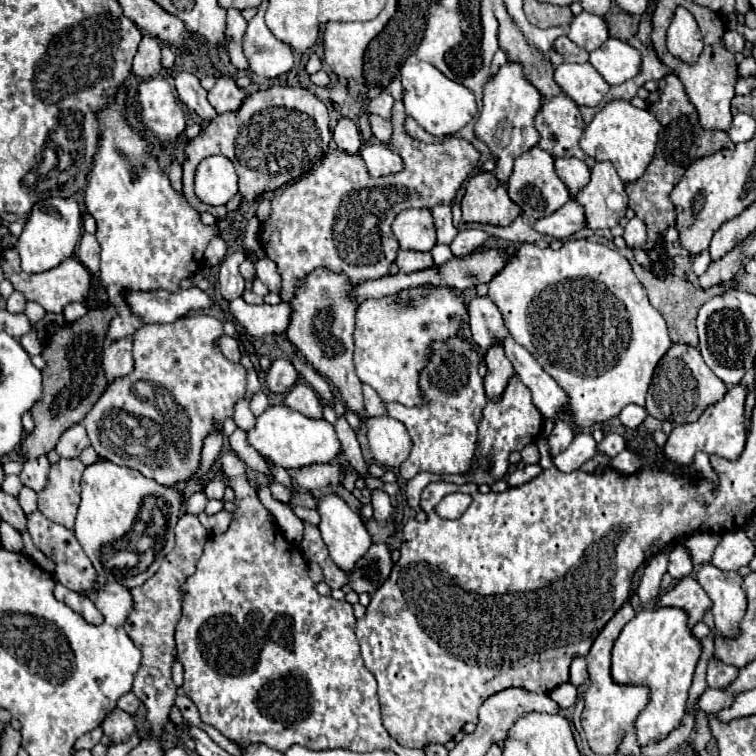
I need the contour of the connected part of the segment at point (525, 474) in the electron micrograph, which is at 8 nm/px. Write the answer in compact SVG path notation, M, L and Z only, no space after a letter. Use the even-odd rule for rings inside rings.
M525 466L523 470L511 472L509 478L507 478L507 484L509 484L509 486L521 486L521 484L529 482L531 478L533 478L533 468L531 468L531 466Z

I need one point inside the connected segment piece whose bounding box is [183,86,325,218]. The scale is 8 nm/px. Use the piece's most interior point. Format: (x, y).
(276, 136)

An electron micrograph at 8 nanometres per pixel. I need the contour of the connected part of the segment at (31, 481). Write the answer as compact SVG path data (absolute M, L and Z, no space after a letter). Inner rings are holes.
M41 456L41 458L35 458L35 460L27 460L23 464L23 470L19 474L21 482L35 490L35 492L41 492L47 488L47 474L49 474L49 462L47 462L47 456Z

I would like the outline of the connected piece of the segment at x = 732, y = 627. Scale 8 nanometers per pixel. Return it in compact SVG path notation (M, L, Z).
M703 564L697 570L695 578L713 600L711 612L715 616L717 634L733 636L747 610L743 578L739 576L739 572L723 572L711 564Z

